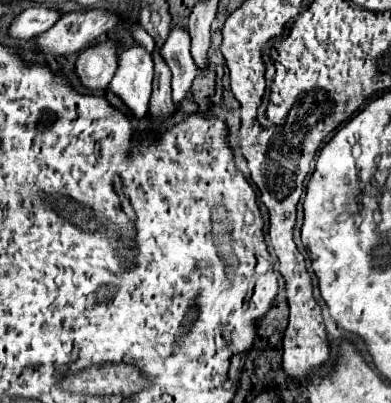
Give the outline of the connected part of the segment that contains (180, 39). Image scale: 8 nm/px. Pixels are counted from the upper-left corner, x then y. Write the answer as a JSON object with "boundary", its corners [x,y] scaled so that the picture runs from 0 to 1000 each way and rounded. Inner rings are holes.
{"boundary":[[[448,67],[412,117],[412,141],[437,171],[442,256],[448,266],[458,266],[463,251],[478,241],[488,206],[504,186],[504,161],[483,127],[483,82]]]}

